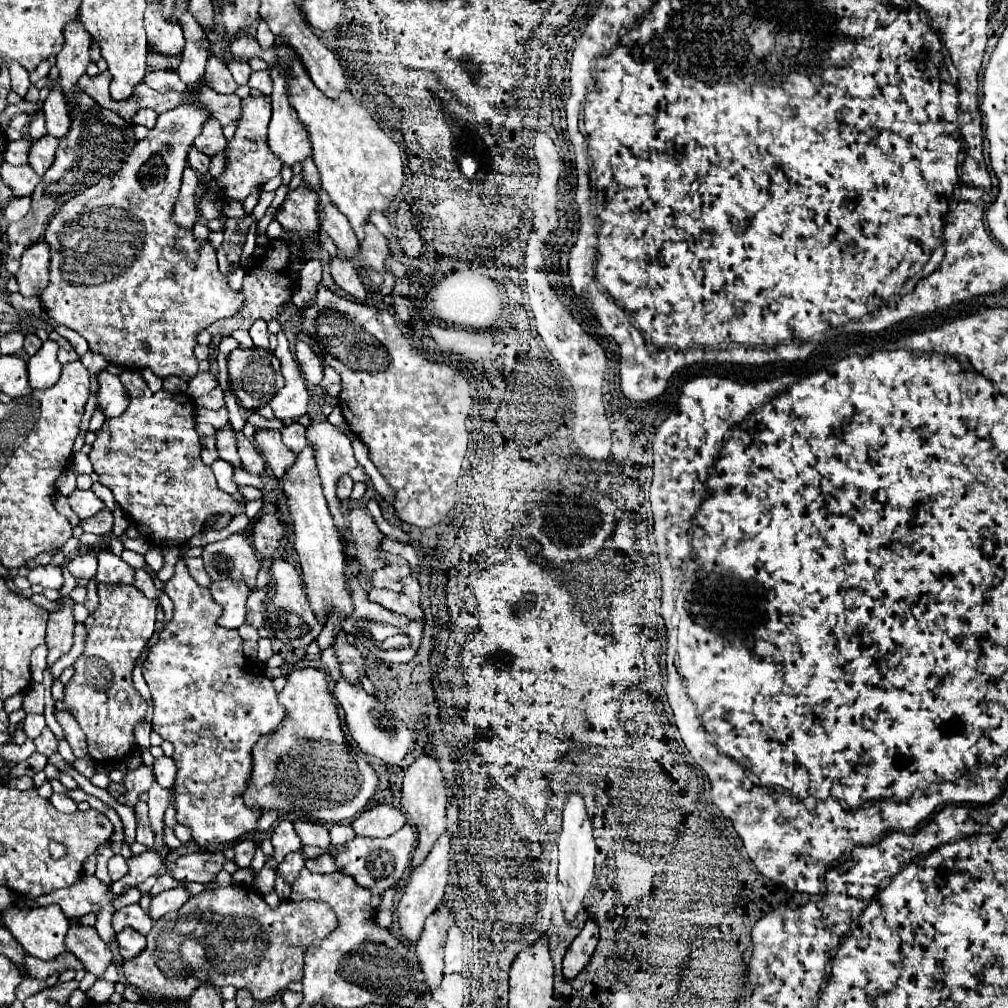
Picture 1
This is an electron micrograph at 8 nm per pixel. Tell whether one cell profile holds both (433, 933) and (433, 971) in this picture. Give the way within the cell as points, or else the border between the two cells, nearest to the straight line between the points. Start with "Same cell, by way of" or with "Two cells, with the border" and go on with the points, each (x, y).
Same cell, by way of (430, 952)

